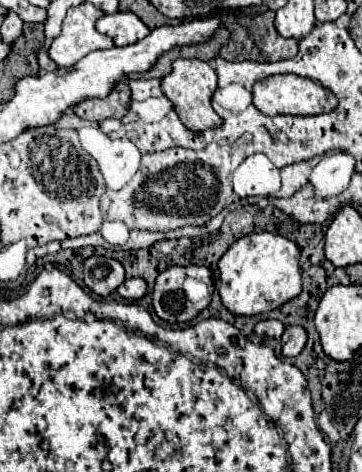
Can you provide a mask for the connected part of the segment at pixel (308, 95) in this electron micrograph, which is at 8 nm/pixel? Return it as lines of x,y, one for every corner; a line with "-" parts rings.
275,74
275,76
267,76
259,82
253,84
253,104
257,110
261,110
267,116
277,116
277,114
323,114
323,112
331,112
337,108
337,98
323,88
321,84
309,80
309,78
301,78
297,74

